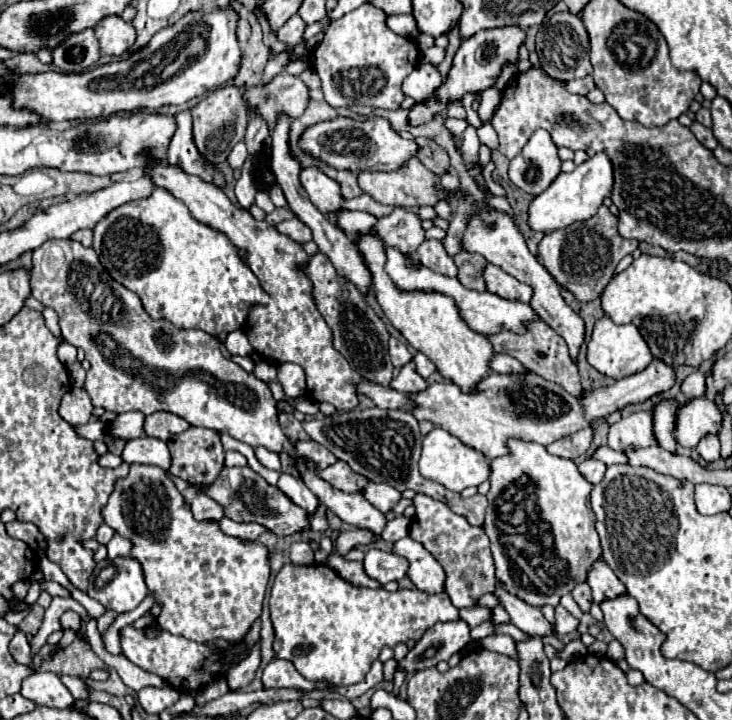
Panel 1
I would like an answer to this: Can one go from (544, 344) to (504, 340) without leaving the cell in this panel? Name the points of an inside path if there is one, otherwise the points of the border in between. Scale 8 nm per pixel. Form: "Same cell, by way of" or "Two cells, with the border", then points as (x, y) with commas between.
Same cell, by way of (524, 346)

